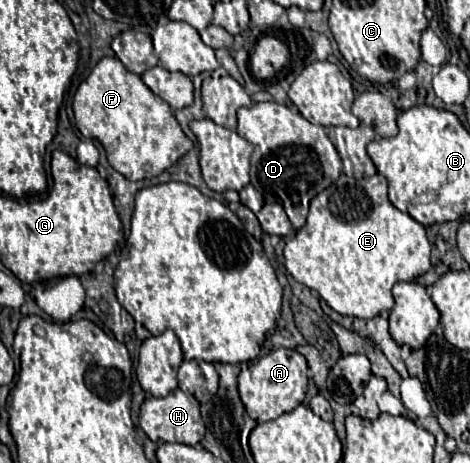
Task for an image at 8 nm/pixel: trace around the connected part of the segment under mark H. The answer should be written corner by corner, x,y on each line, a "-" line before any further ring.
179,388
163,398
147,398
141,404
139,426
153,442
181,442
195,446
205,434
205,424
199,416
199,402
193,396
187,396

